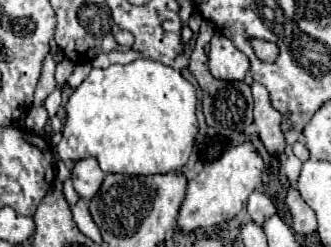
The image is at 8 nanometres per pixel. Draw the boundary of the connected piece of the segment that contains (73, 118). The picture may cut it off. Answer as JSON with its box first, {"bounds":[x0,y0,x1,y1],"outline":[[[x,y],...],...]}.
{"bounds":[55,59,199,175],"outline":[[[137,59],[137,61],[127,63],[127,65],[109,65],[107,69],[91,69],[91,73],[85,77],[85,81],[83,81],[83,83],[75,89],[75,93],[69,97],[65,109],[67,109],[67,121],[65,121],[65,127],[63,127],[63,139],[61,139],[61,143],[55,147],[55,149],[57,149],[57,155],[59,155],[63,161],[79,161],[79,159],[85,159],[85,157],[95,157],[105,173],[157,175],[157,173],[181,171],[181,167],[185,167],[187,161],[189,161],[189,155],[191,155],[193,145],[195,145],[195,135],[199,133],[199,123],[197,123],[197,115],[195,115],[195,109],[197,109],[197,91],[195,91],[195,87],[193,87],[193,83],[189,83],[189,81],[187,81],[179,71],[175,71],[173,67],[163,65],[163,63],[159,63],[159,61],[153,61],[153,59]]]}

